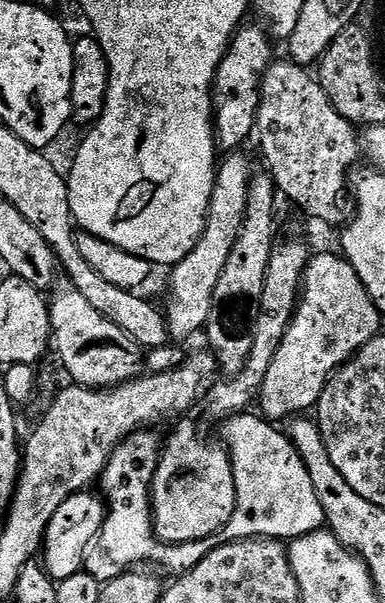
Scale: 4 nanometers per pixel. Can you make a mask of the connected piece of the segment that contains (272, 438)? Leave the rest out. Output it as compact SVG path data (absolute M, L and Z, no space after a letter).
M241 414L239 416L230 416L227 420L223 421L222 429L224 428L224 436L222 435L223 443L226 445L229 456L232 457L232 469L234 470L234 482L236 483L236 509L233 512L233 516L230 518L227 527L221 529L218 535L210 536L200 541L190 541L185 544L167 544L163 543L156 537L156 530L153 524L153 510L152 510L152 479L156 477L156 467L160 464L160 455L162 453L162 440L159 440L155 436L155 431L152 430L137 430L116 447L116 450L112 457L108 460L108 464L104 467L104 474L100 477L98 484L99 487L104 487L102 491L103 499L106 501L106 515L104 517L104 525L100 531L99 537L95 544L92 545L88 559L86 561L86 571L89 572L94 578L98 578L98 582L101 586L109 584L114 578L118 578L122 573L129 571L133 566L144 566L149 560L152 564L161 564L168 572L173 572L173 577L179 578L185 576L190 570L194 570L194 566L198 566L198 562L202 562L202 558L206 558L206 554L210 554L216 549L219 544L228 544L232 540L250 540L253 538L263 538L266 540L282 540L285 542L291 542L297 540L300 536L305 536L311 532L319 532L325 527L326 521L324 519L324 511L322 510L322 502L318 502L318 494L314 490L314 482L310 482L310 474L306 470L306 466L302 462L302 458L298 454L298 450L292 445L291 435L279 432L277 425L271 420L261 418L259 415L248 416L252 414Z

